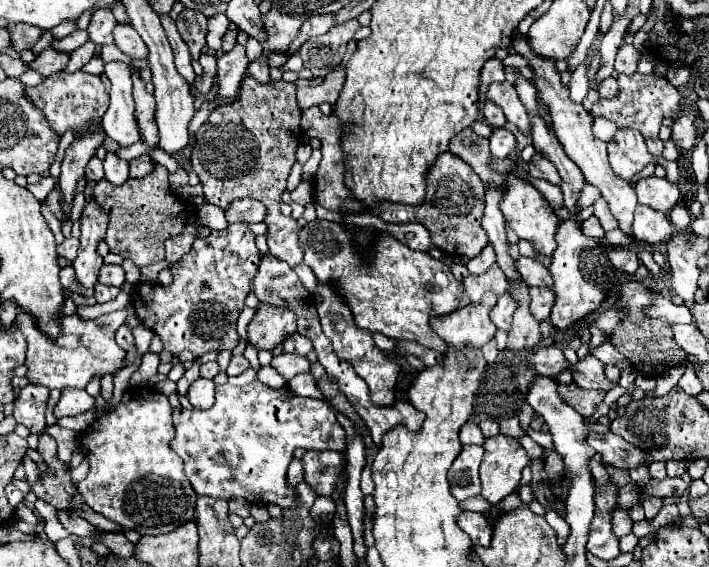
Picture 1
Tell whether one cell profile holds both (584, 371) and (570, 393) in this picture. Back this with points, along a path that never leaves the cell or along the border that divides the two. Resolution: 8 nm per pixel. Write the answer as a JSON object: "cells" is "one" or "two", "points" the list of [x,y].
{"cells":"two","points":[[573,381],[579,387],[582,387],[586,390],[596,389],[607,391]]}

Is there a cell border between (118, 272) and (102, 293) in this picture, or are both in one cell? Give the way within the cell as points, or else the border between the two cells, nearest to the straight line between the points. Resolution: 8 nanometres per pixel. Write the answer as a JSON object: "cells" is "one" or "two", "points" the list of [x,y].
{"cells":"two","points":[[98,283],[105,284],[106,286],[120,287]]}

